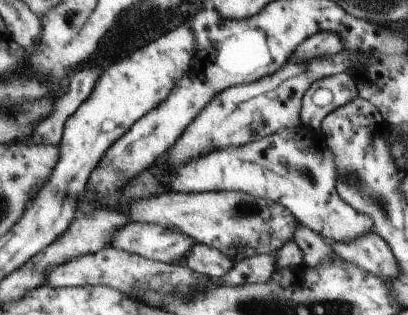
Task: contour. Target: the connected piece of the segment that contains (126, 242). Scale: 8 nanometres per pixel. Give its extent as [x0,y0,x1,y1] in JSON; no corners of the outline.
[110,223,195,263]

